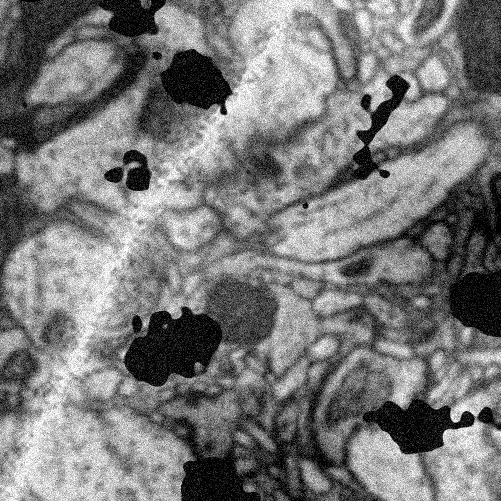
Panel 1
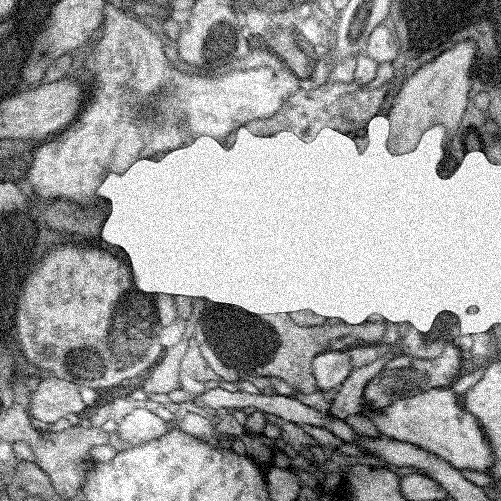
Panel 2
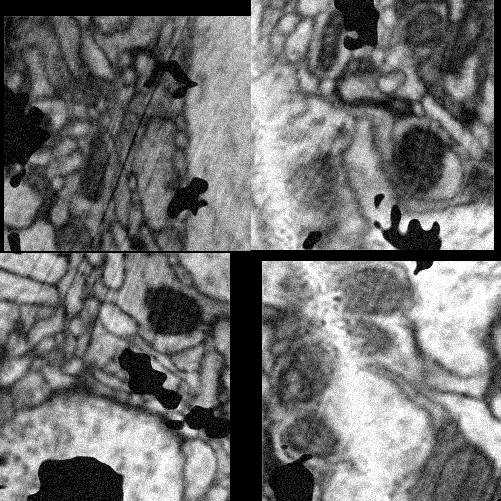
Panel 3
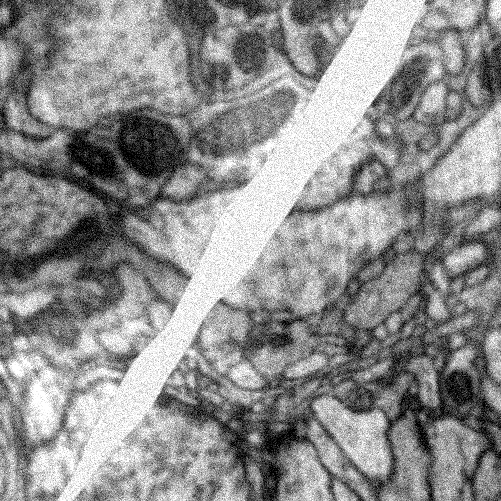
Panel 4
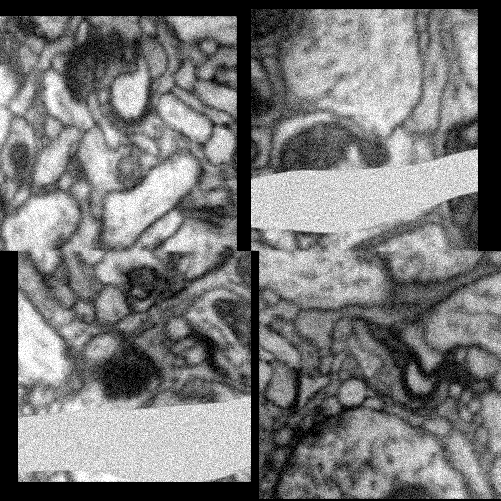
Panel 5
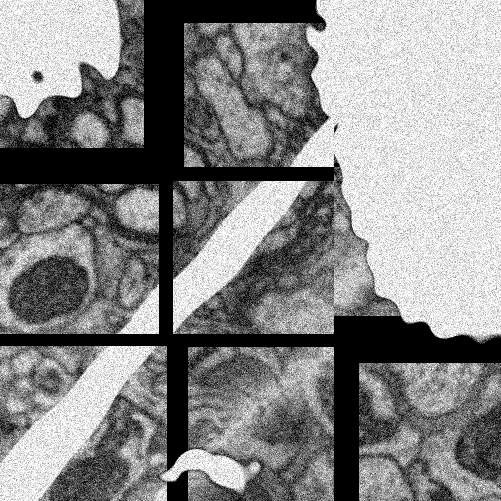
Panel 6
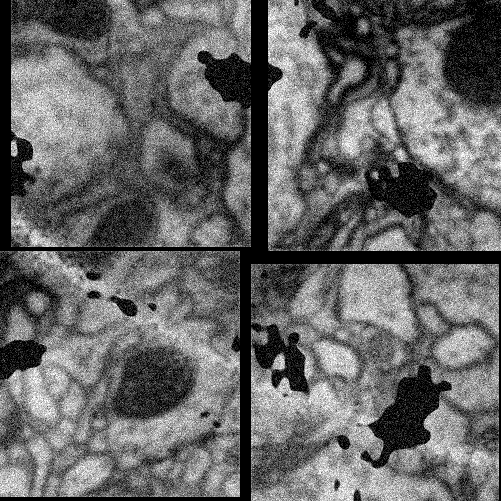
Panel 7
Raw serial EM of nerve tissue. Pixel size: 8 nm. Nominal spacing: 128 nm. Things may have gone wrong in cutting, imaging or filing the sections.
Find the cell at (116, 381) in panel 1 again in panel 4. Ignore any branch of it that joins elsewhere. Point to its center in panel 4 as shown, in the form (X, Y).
(44, 408)

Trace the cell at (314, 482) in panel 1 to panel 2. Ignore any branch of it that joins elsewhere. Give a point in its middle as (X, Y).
(321, 435)

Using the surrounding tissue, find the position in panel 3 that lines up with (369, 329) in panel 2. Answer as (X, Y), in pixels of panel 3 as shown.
(122, 225)

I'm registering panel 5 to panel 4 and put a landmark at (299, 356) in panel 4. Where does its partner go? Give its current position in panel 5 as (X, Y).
(191, 108)

